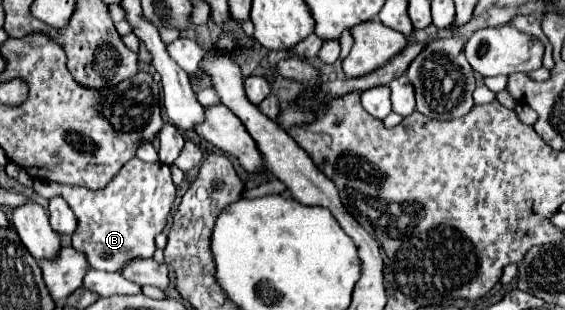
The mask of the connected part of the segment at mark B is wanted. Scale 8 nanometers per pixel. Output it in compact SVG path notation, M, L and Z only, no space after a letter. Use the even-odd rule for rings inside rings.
M139 158L129 160L103 190L39 180L35 180L33 190L45 200L53 196L63 196L67 200L77 218L73 248L87 254L91 268L105 272L119 272L137 258L153 258L155 234L167 226L167 218L175 202L175 184L171 180L169 166L163 162L147 164Z

